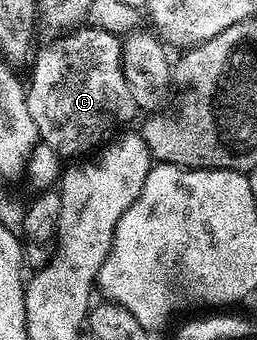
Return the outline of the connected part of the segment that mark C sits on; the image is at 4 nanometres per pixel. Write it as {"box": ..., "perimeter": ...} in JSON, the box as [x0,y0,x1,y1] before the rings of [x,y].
{"box":[26,26,137,158],"perimeter":[[[81,26],[52,39],[56,40],[50,41],[40,52],[40,80],[27,81],[26,106],[30,110],[30,118],[34,118],[34,126],[38,126],[39,143],[50,146],[60,158],[80,158],[99,149],[113,133],[128,126],[123,124],[135,118],[137,97],[126,82],[120,53],[122,40],[117,33],[95,26]]]}

